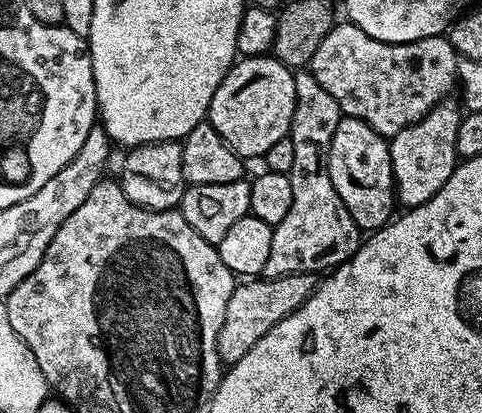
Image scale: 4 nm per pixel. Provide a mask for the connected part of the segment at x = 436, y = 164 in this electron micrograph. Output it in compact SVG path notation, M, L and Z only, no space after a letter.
M447 99L440 102L436 107L432 107L432 111L428 111L423 121L404 127L404 131L389 138L394 192L399 206L413 207L428 203L428 199L432 199L432 195L436 195L436 191L440 191L440 187L448 183L455 165L460 160L456 151L456 131L460 131L464 116L459 102L455 101Z

